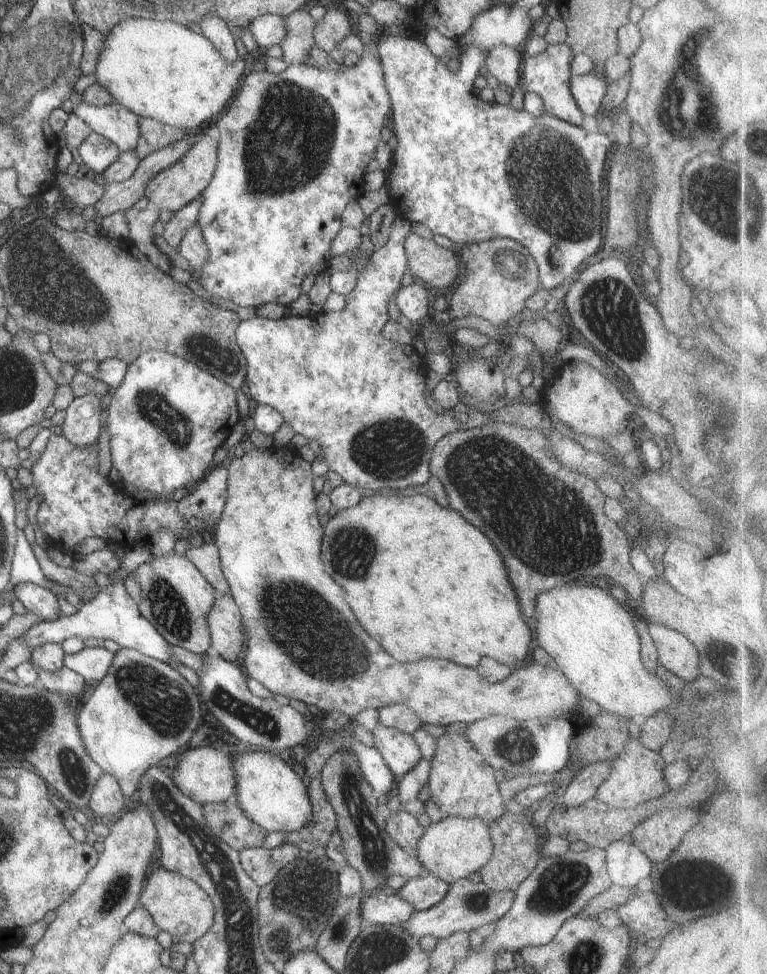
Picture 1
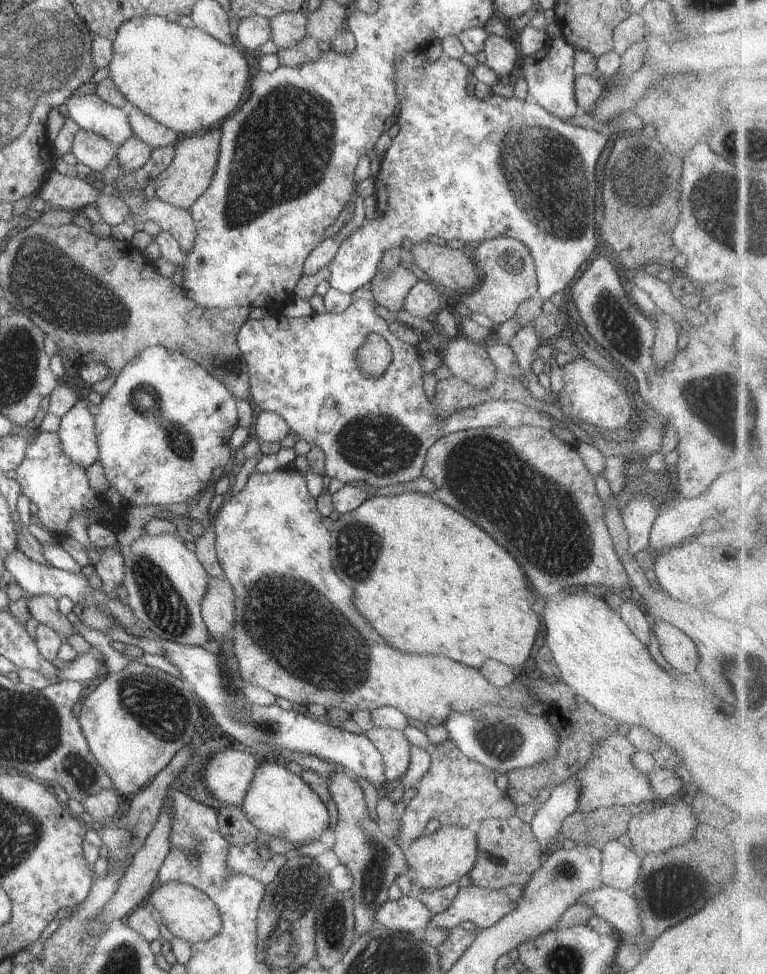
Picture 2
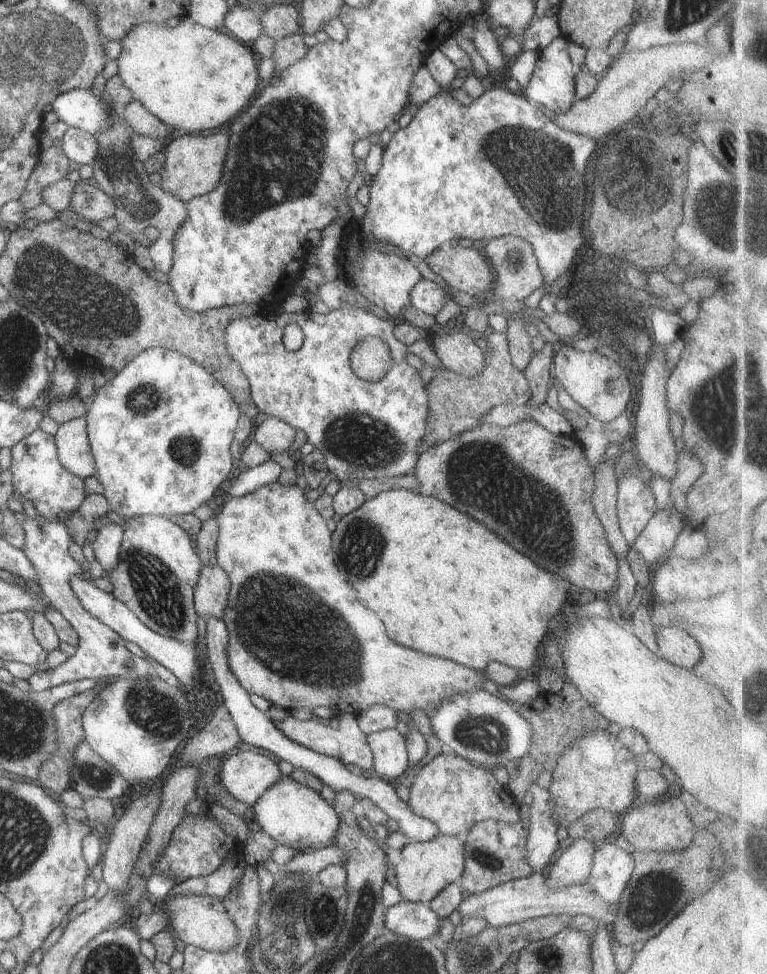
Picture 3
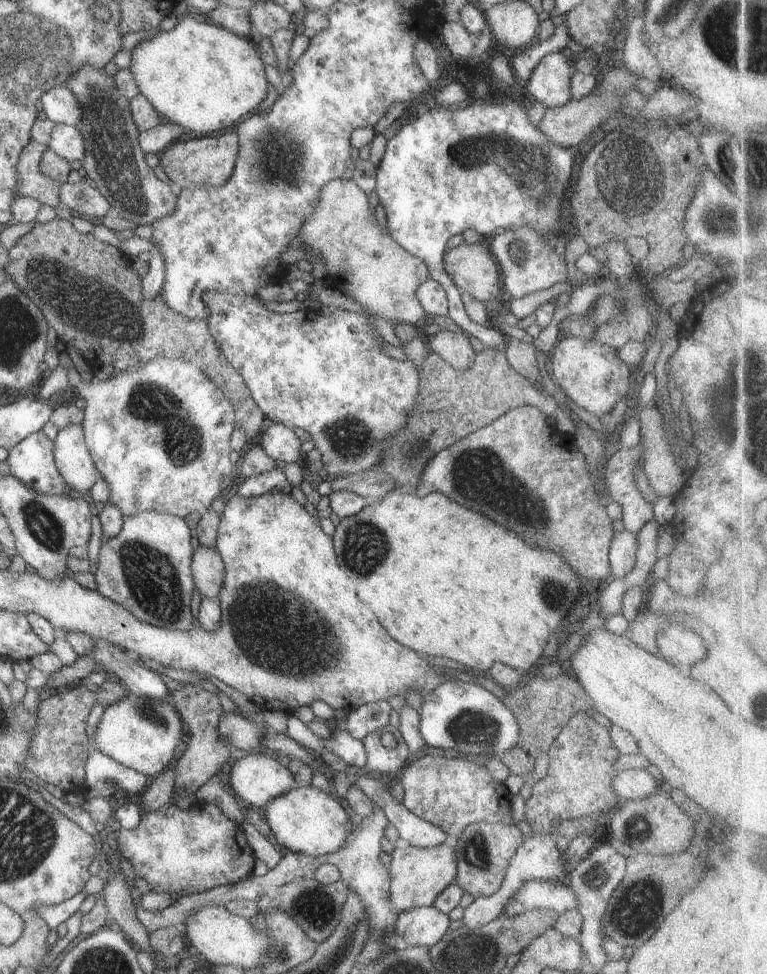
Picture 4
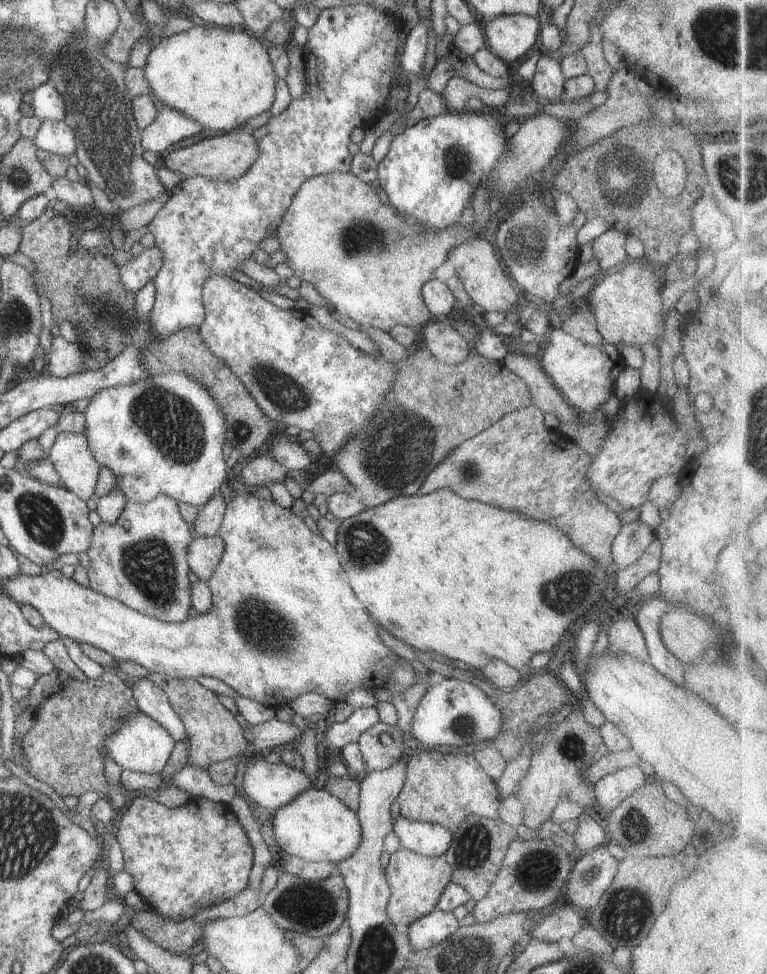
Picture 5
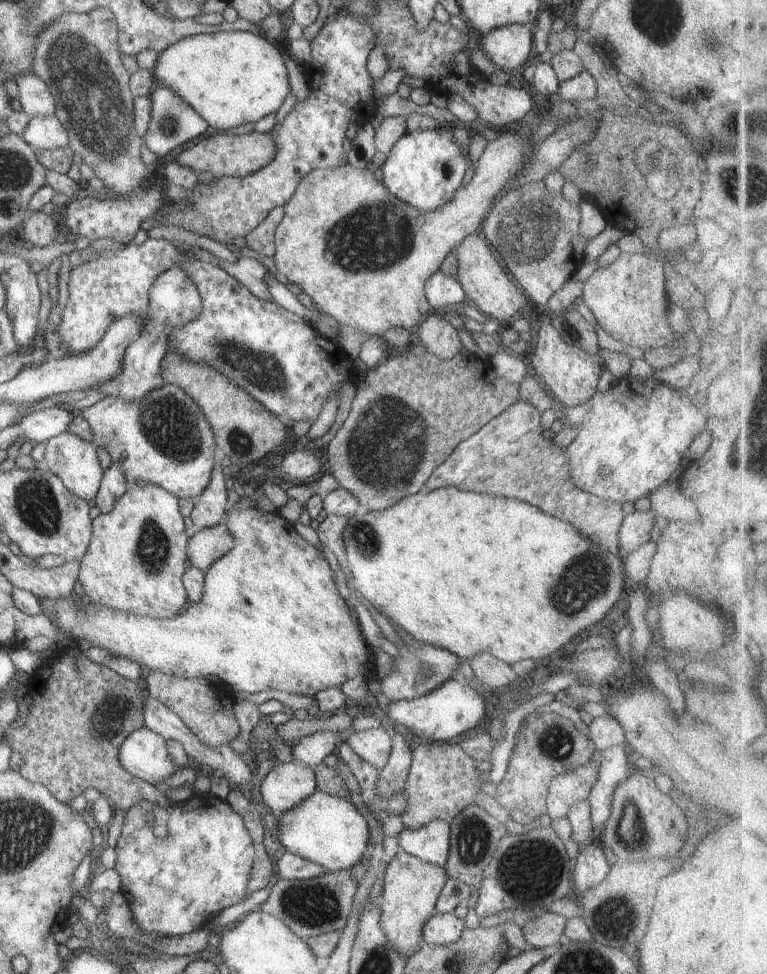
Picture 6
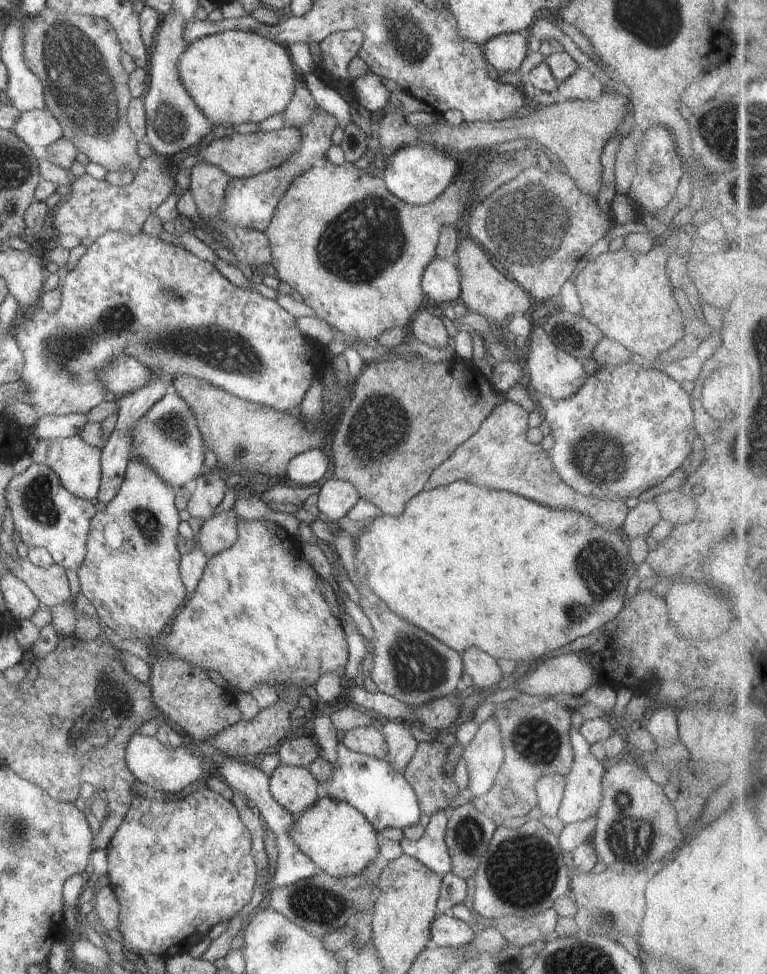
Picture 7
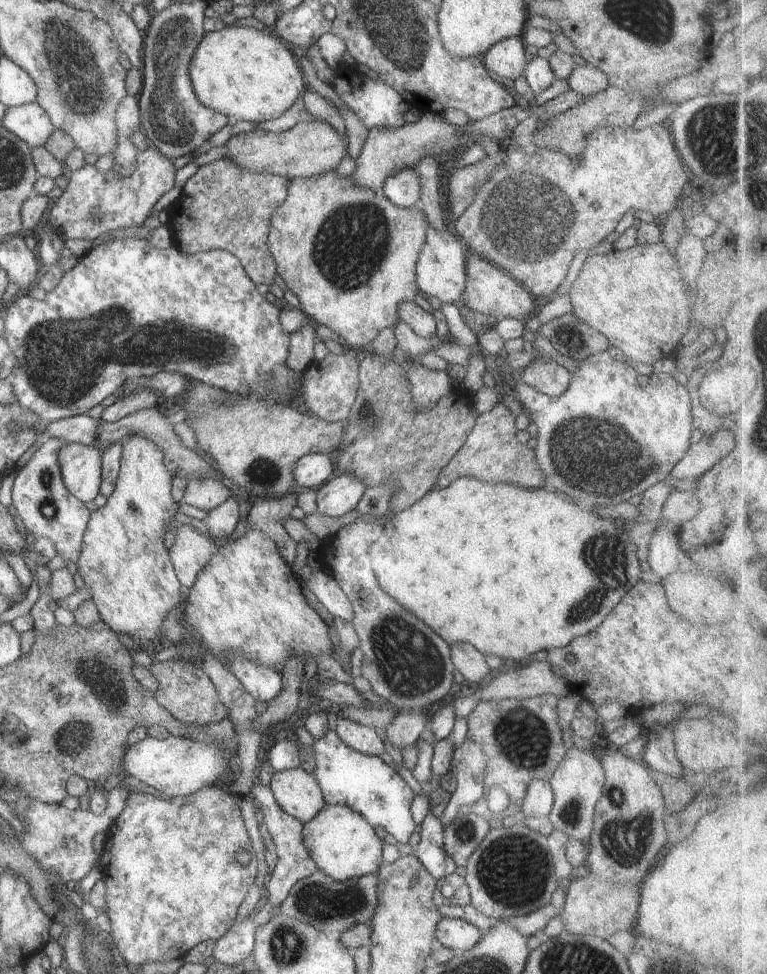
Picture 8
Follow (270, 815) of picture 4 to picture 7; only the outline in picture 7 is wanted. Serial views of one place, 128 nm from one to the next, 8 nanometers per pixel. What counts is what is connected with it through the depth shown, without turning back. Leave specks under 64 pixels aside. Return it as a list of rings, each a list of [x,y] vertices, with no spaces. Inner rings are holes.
[[[325,796],[295,817],[290,838],[319,871],[344,878],[360,875],[379,856],[382,840],[378,833],[356,808]]]

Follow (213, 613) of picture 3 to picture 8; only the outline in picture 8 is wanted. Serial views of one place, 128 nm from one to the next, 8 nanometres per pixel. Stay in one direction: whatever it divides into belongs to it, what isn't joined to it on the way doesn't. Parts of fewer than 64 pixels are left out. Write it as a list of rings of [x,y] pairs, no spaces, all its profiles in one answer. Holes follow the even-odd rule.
[[[232,497],[207,514],[208,517],[205,519],[207,534],[211,538],[220,538],[220,540],[230,538],[240,523],[239,504]]]

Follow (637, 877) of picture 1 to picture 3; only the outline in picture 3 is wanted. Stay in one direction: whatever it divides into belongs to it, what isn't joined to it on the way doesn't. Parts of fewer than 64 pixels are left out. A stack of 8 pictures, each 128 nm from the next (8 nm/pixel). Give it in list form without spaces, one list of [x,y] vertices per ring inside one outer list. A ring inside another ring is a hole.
[[[609,839],[597,845],[593,857],[588,883],[601,899],[618,902],[634,870],[634,855]]]

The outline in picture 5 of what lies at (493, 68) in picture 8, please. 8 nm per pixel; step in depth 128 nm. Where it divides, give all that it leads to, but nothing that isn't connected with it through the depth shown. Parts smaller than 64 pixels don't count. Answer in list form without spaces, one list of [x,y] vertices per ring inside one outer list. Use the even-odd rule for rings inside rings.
[[[518,13],[494,17],[483,27],[488,48],[509,64],[536,44],[542,24],[536,17]]]

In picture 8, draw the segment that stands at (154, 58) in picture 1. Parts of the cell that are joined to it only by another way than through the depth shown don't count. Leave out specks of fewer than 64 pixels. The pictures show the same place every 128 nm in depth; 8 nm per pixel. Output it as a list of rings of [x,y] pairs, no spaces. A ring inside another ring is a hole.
[[[226,25],[222,30],[206,33],[190,60],[190,81],[196,97],[204,106],[220,114],[235,117],[237,121],[251,123],[279,118],[309,88],[291,47],[280,38],[265,34],[260,26],[249,28]]]

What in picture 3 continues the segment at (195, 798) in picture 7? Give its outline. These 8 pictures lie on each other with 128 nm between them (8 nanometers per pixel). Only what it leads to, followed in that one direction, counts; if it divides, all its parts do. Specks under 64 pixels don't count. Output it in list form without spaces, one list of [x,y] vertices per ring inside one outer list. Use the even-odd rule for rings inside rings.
[[[210,812],[202,817],[186,815],[173,830],[170,842],[157,860],[155,869],[156,873],[168,873],[182,882],[190,877],[205,877],[212,874],[226,859],[229,859],[230,855],[243,860],[243,843],[228,837],[210,816]]]

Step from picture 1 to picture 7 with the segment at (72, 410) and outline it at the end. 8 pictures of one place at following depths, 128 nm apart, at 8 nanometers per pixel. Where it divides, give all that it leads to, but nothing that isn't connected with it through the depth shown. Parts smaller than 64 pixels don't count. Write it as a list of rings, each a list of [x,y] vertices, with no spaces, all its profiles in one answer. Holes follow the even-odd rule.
[[[80,436],[60,439],[40,439],[30,454],[33,463],[52,468],[60,483],[75,498],[91,501],[97,498],[101,486],[101,449],[89,446]]]

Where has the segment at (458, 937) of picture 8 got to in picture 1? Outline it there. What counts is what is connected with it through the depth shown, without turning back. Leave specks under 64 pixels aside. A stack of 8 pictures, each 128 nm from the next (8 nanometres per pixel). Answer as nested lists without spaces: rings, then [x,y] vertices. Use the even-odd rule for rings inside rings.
[[[376,894],[363,897],[361,902],[361,918],[372,922],[374,925],[402,926],[416,910],[397,894]]]

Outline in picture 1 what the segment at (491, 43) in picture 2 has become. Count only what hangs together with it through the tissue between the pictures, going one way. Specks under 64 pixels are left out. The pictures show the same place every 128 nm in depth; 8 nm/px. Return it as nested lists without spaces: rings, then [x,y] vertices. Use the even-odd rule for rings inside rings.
[[[496,45],[482,64],[484,74],[494,77],[510,93],[522,90],[521,67],[524,56],[506,45]]]

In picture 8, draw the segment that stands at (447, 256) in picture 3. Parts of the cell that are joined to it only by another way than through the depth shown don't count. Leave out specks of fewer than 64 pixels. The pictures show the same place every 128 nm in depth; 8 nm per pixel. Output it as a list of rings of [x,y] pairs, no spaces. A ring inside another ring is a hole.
[[[469,252],[466,264],[466,284],[460,302],[473,312],[494,316],[496,319],[527,318],[534,310],[534,296],[510,274]]]

